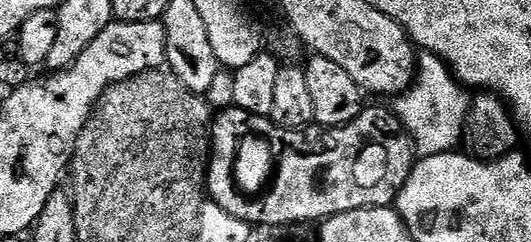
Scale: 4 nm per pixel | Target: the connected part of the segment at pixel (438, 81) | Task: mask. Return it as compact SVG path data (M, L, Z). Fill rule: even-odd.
M427 51L418 57L419 68L416 80L403 95L395 98L396 118L404 125L404 130L412 136L416 152L420 157L433 157L453 152L464 140L466 115L470 104L470 93L452 76L452 70L441 57Z

